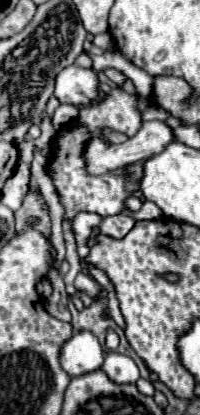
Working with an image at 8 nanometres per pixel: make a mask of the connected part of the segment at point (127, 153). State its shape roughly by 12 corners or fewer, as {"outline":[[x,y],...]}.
{"outline":[[145,121],[121,145],[91,139],[87,171],[101,175],[161,153],[175,133]]}

